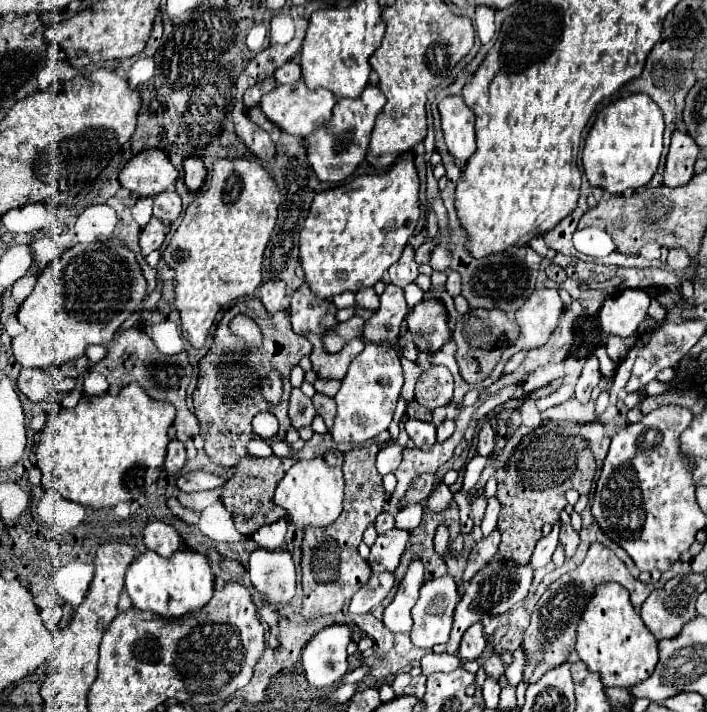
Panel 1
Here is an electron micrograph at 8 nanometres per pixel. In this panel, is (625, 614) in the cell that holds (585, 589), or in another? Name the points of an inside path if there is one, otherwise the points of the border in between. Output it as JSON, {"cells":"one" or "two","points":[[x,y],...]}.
{"cells":"two","points":[[576,630],[583,611],[587,608],[589,601],[595,596],[597,587],[610,582],[623,585],[630,593],[633,607],[639,611]]}

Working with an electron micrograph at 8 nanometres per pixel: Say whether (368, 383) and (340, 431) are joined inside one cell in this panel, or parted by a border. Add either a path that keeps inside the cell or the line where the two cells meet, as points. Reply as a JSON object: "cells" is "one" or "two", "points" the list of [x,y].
{"cells":"one","points":[[351,408]]}

